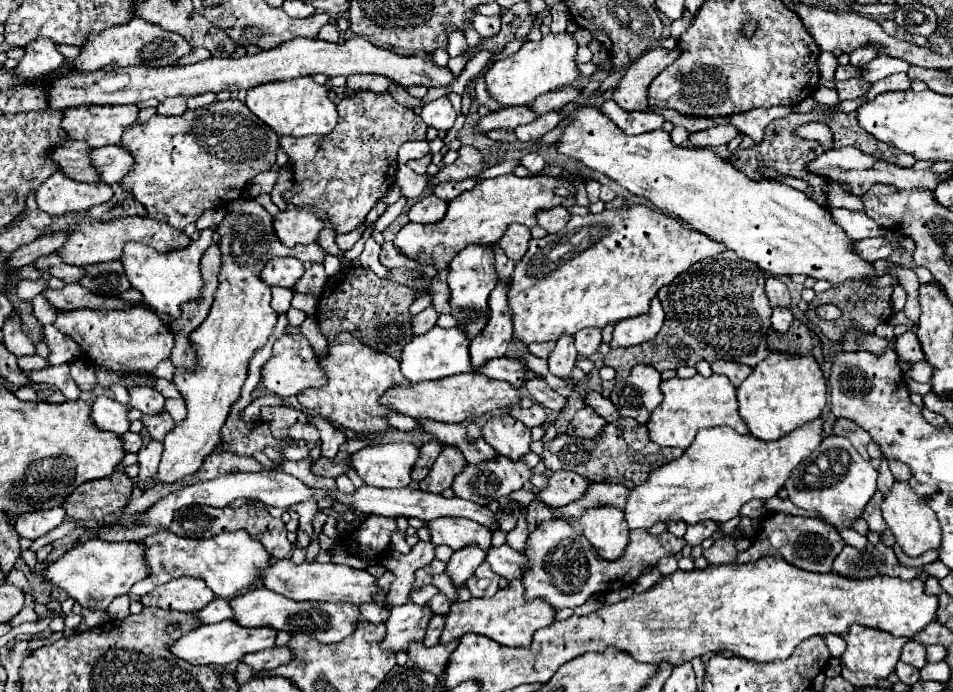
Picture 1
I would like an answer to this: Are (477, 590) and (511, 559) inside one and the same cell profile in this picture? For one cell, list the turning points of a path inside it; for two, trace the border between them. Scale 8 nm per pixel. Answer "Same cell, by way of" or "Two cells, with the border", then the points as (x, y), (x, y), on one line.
Two cells, with the border (485, 561), (492, 567), (492, 570), (496, 574), (499, 574), (501, 577)

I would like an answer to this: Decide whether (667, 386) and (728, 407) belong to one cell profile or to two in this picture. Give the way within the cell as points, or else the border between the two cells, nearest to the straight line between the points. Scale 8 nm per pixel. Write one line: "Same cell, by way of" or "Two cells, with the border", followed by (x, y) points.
Same cell, by way of (718, 407)

